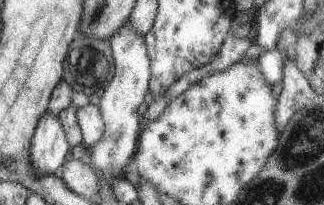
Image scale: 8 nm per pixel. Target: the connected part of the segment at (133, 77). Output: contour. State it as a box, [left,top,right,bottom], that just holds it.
[87,22,149,188]

